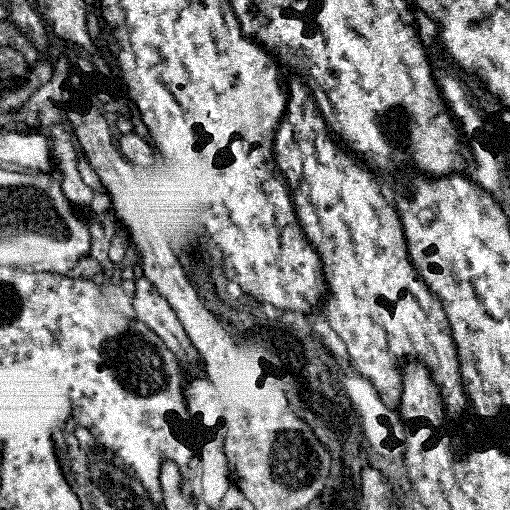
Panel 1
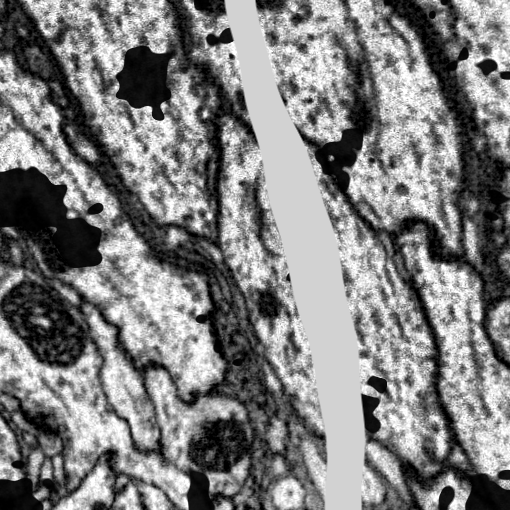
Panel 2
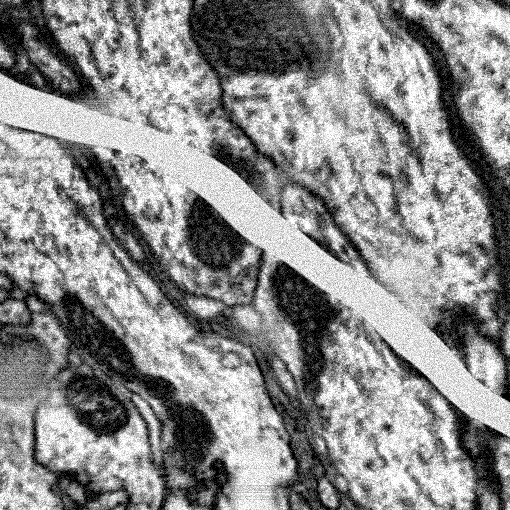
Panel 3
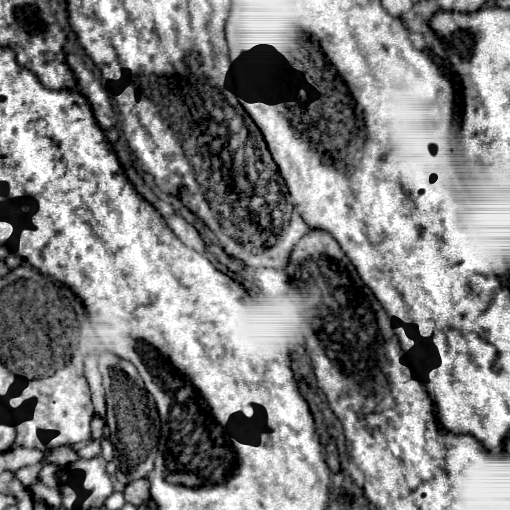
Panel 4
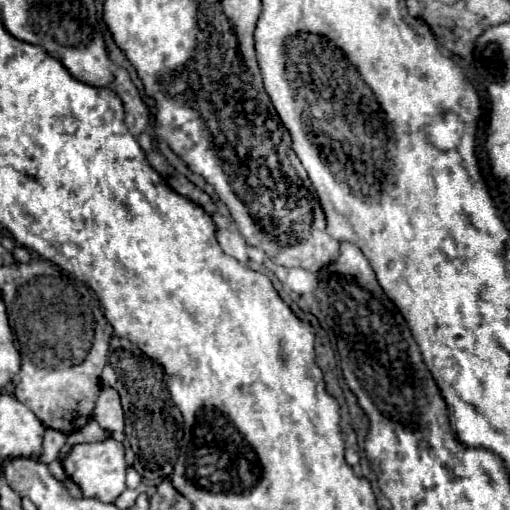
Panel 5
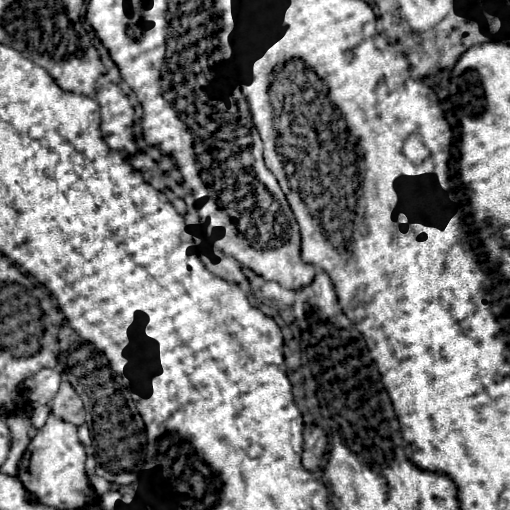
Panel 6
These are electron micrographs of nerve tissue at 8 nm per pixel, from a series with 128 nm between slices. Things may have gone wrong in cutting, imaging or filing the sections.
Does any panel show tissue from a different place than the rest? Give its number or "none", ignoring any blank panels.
none

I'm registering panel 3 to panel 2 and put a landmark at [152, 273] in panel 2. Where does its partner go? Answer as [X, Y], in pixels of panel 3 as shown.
[190, 355]

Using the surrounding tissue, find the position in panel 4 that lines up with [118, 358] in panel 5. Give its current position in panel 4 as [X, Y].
[98, 360]

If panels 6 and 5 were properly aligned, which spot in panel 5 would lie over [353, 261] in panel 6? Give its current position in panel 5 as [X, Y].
[388, 245]

